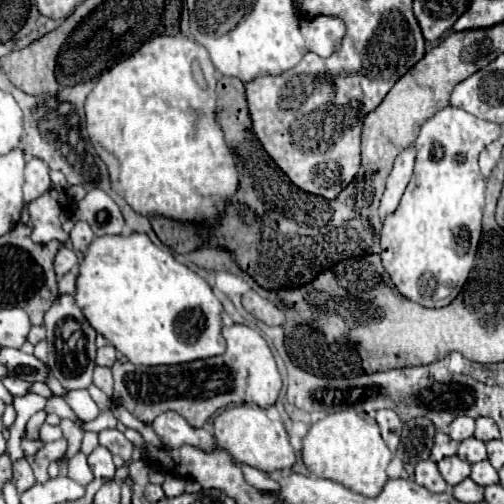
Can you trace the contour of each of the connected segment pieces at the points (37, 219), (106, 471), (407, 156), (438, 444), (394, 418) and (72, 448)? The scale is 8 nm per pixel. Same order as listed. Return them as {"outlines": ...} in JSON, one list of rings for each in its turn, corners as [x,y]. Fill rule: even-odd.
{"outlines":[[[[47,190],[39,200],[29,204],[29,222],[31,240],[37,244],[45,244],[49,240],[65,242],[69,236],[63,232],[63,218],[71,212],[71,200],[67,194],[59,194],[57,190]]],[[[97,446],[89,454],[89,466],[91,466],[91,472],[95,474],[95,478],[111,480],[115,474],[115,464],[111,460],[111,452],[107,452],[107,448],[103,448],[103,446]]],[[[413,146],[403,150],[397,156],[395,166],[391,170],[391,176],[387,180],[387,190],[385,190],[383,198],[381,198],[381,206],[379,206],[381,220],[385,220],[399,206],[399,200],[401,200],[401,196],[405,192],[405,186],[409,184],[409,178],[413,174],[413,162],[415,162],[415,148]]],[[[437,430],[435,446],[433,446],[433,450],[431,450],[431,460],[439,462],[439,460],[445,458],[445,456],[455,456],[455,454],[457,454],[457,448],[459,448],[459,442],[451,440],[451,436],[447,436],[445,432]]],[[[377,410],[375,416],[379,428],[381,428],[381,436],[385,440],[385,444],[389,446],[391,452],[397,450],[399,444],[399,436],[401,436],[401,420],[393,410]]],[[[61,422],[61,430],[63,430],[63,438],[67,440],[67,452],[61,462],[65,466],[69,462],[69,458],[79,452],[81,440],[83,440],[83,430],[79,430],[79,426],[75,426],[73,422]]]]}

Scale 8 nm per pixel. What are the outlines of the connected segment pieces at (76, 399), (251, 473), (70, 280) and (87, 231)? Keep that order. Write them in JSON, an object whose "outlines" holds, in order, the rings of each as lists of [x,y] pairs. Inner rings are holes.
{"outlines":[[[[85,388],[67,392],[65,400],[81,420],[93,420],[99,414],[99,406],[95,404],[95,400],[89,396],[89,392]]],[[[241,464],[241,468],[243,468],[245,480],[247,480],[251,486],[255,486],[255,488],[259,488],[259,490],[277,490],[277,482],[273,482],[273,480],[271,480],[267,474],[263,474],[261,470],[251,468],[251,466],[247,466],[247,464]]],[[[75,272],[65,274],[65,276],[59,280],[59,294],[75,294],[75,278],[77,278]]],[[[75,222],[75,226],[73,226],[73,230],[71,230],[69,236],[71,236],[73,248],[81,250],[81,252],[85,252],[87,246],[91,244],[91,240],[95,238],[95,234],[91,232],[91,228],[89,228],[87,222]]]]}

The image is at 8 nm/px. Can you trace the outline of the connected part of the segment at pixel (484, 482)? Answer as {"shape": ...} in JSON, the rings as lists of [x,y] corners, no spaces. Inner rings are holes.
{"shape":[[[481,460],[481,462],[475,462],[471,466],[471,476],[469,476],[473,482],[477,482],[479,486],[489,486],[489,484],[497,484],[499,482],[499,476],[497,476],[497,470],[489,464],[489,460]]]}

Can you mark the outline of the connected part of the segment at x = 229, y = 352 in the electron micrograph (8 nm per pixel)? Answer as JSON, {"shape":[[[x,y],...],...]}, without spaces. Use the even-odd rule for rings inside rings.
{"shape":[[[233,324],[233,326],[223,326],[223,338],[225,338],[225,342],[227,342],[227,348],[225,348],[225,352],[221,354],[221,356],[211,356],[211,358],[203,358],[203,360],[193,360],[193,362],[187,362],[187,364],[175,364],[175,366],[135,366],[135,364],[131,364],[125,356],[121,356],[119,354],[119,358],[117,358],[117,362],[113,364],[113,378],[115,378],[115,394],[113,394],[113,398],[121,404],[121,406],[125,406],[137,420],[141,420],[141,422],[145,422],[145,424],[151,424],[159,414],[163,414],[163,412],[167,412],[167,410],[175,410],[175,412],[179,412],[191,426],[203,426],[219,408],[225,408],[225,406],[229,406],[229,404],[241,404],[241,402],[247,402],[247,404],[257,404],[257,406],[261,406],[261,408],[265,408],[265,406],[271,406],[271,404],[275,404],[275,400],[277,400],[277,396],[279,396],[279,390],[281,390],[281,376],[279,376],[279,370],[277,370],[277,364],[275,364],[275,360],[273,360],[273,354],[271,354],[271,360],[269,360],[269,346],[267,346],[267,342],[261,338],[261,334],[257,332],[257,330],[253,330],[251,326],[245,326],[245,324]]]}

